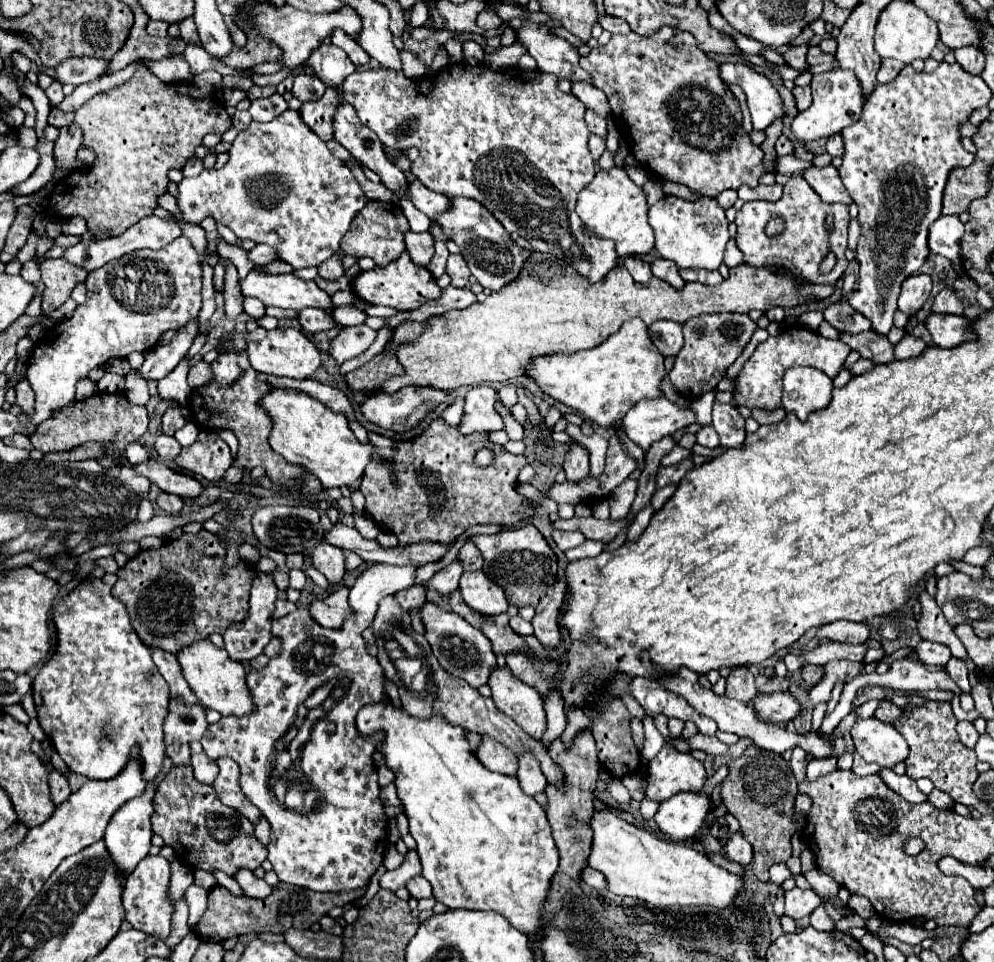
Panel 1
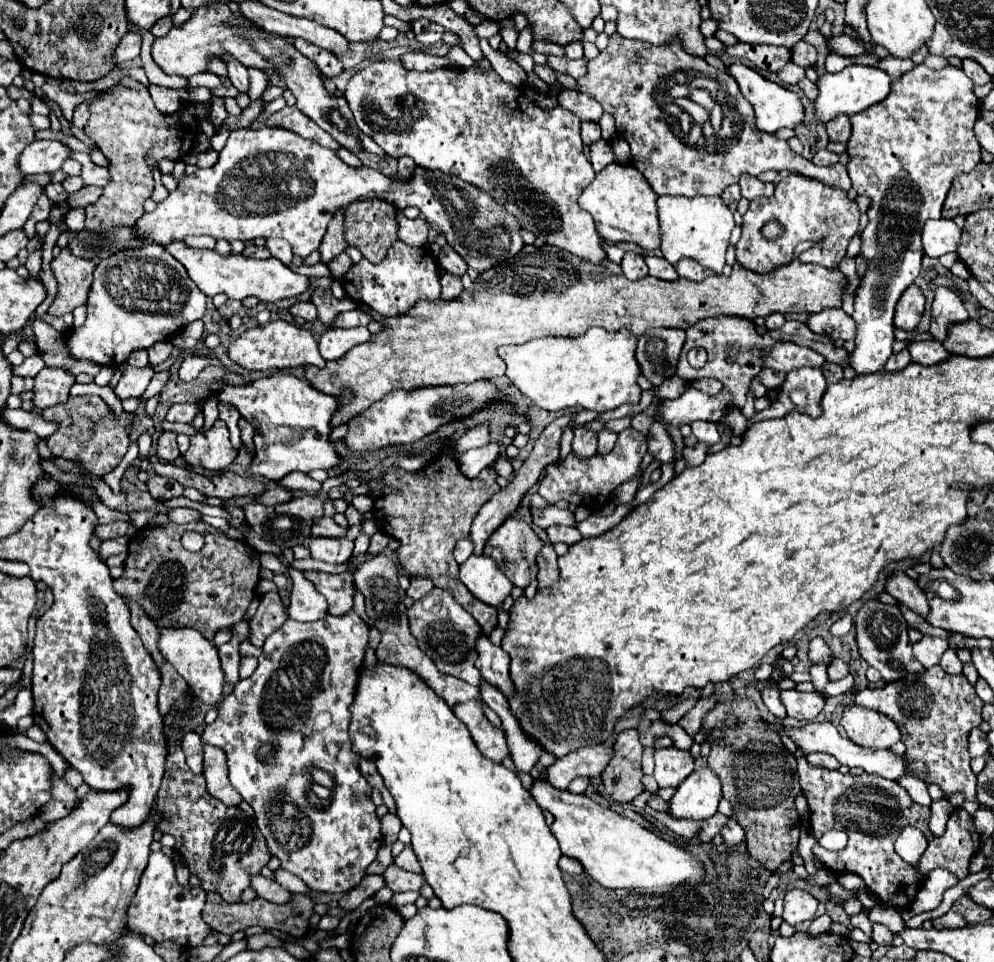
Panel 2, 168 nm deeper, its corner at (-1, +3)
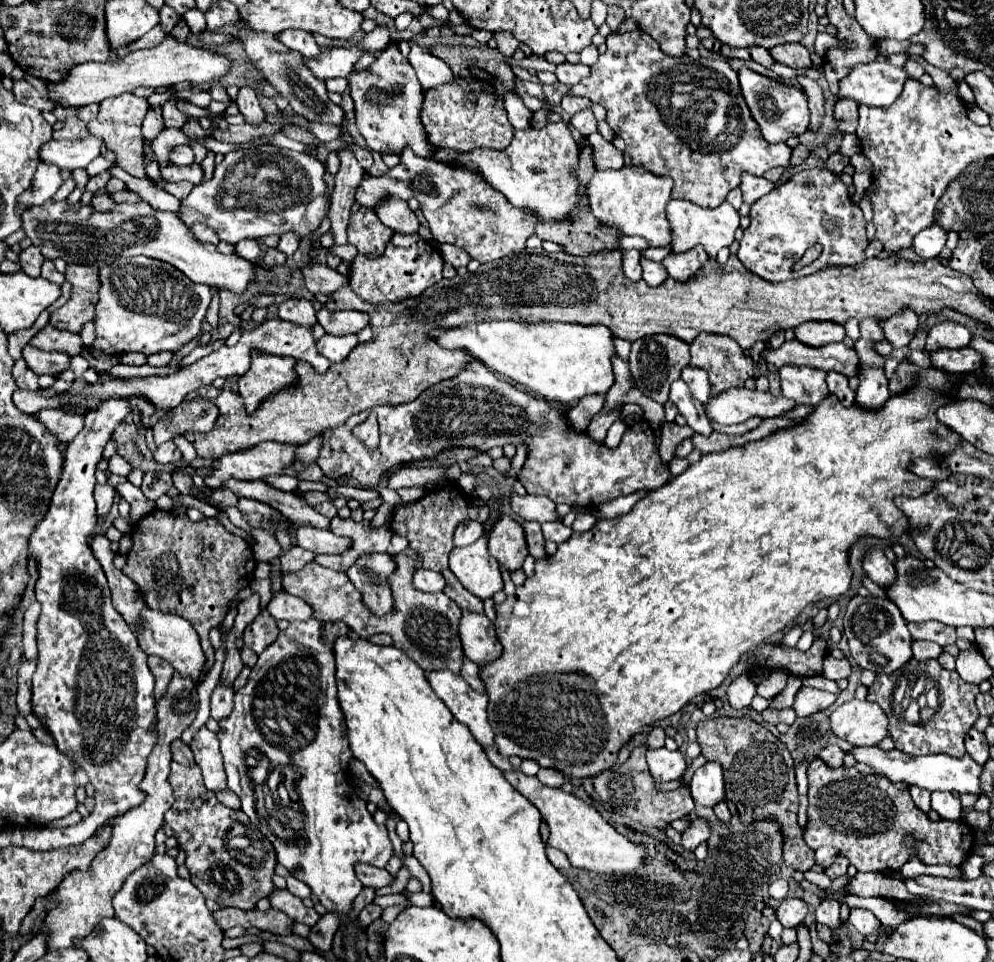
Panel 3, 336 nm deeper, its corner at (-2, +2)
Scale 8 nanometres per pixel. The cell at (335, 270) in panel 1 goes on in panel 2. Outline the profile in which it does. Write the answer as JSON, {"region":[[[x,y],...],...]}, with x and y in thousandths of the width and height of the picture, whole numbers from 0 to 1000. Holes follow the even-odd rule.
{"region":[[[342,221],[338,228],[334,228],[334,232],[330,234],[330,240],[328,240],[328,246],[326,246],[326,251],[324,251],[324,255],[322,255],[322,271],[324,273],[332,273],[338,265],[342,265],[342,263],[346,263],[346,259],[350,257],[350,253],[346,251],[346,236],[344,236],[344,223],[346,221]]]}

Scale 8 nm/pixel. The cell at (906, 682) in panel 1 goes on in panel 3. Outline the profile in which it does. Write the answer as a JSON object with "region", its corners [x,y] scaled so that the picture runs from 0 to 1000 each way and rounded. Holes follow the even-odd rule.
{"region":[[[858,620],[850,634],[848,659],[854,665],[854,676],[860,688],[866,694],[872,694],[880,701],[896,701],[910,688],[914,688],[914,684],[919,684],[916,659],[912,655],[912,647],[906,640],[904,632],[896,628],[892,622]]]}

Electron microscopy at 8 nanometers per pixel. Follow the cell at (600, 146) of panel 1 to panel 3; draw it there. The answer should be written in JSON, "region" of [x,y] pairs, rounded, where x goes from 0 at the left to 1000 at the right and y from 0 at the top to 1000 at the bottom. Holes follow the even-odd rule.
{"region":[[[593,112],[580,116],[580,121],[574,121],[572,123],[572,129],[578,135],[582,135],[587,141],[593,141],[593,139],[601,137],[601,125],[599,125],[599,121],[597,121],[597,116]]]}

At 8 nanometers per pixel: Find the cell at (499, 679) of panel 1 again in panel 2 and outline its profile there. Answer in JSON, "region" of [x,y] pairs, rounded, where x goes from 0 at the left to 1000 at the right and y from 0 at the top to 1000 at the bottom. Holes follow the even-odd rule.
{"region":[[[485,660],[481,664],[479,675],[481,675],[479,693],[483,695],[489,710],[493,710],[501,718],[505,718],[507,725],[513,725],[515,722],[515,706],[513,706],[511,681],[503,673],[497,673],[489,660]]]}

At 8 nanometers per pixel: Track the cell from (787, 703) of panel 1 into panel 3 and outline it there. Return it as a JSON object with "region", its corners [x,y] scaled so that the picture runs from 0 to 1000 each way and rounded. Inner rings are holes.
{"region":[[[806,715],[800,723],[800,740],[804,746],[808,744],[816,744],[824,738],[830,738],[834,736],[838,730],[842,728],[842,721],[836,721],[836,719],[830,719],[830,717],[822,717],[822,715]]]}

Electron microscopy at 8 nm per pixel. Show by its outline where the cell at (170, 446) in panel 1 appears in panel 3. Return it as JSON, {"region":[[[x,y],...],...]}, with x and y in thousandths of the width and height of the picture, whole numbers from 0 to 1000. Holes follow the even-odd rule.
{"region":[[[170,457],[170,459],[162,462],[162,464],[154,470],[154,478],[160,480],[160,482],[176,482],[176,480],[182,478],[182,470],[180,470],[180,466],[176,464],[176,459]]]}

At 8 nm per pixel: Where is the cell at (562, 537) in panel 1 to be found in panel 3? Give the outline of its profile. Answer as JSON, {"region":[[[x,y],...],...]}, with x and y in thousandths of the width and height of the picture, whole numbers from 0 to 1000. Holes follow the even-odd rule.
{"region":[[[558,541],[558,543],[548,543],[548,545],[544,545],[544,551],[546,551],[546,557],[548,557],[548,561],[556,561],[556,563],[568,563],[572,557],[574,557],[574,549],[570,549],[570,547],[566,547],[566,543],[562,543],[562,541]]]}

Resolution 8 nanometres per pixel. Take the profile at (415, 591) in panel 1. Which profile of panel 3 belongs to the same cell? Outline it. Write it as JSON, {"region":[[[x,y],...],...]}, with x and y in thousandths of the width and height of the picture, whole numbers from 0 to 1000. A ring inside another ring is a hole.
{"region":[[[422,590],[415,599],[415,609],[426,613],[426,615],[446,615],[448,611],[448,601],[436,593]]]}

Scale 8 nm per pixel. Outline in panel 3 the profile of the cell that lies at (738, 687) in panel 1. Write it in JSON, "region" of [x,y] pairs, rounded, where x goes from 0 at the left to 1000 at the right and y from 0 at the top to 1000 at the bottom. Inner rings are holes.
{"region":[[[752,744],[711,746],[701,753],[701,771],[711,790],[721,790],[729,805],[729,830],[741,838],[745,854],[754,857],[766,850],[780,850],[786,857],[790,877],[788,894],[798,902],[812,906],[820,898],[820,886],[810,877],[808,863],[802,857],[804,827],[800,815],[798,788],[788,771]]]}

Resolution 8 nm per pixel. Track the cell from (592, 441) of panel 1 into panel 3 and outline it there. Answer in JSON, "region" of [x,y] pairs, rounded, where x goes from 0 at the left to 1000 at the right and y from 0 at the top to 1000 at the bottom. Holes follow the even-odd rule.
{"region":[[[621,437],[615,445],[613,445],[613,449],[611,449],[611,455],[609,455],[609,464],[613,464],[613,466],[619,466],[619,464],[623,464],[623,459],[625,459],[625,453],[629,451],[629,447],[631,447],[631,441],[627,439],[627,437]]]}

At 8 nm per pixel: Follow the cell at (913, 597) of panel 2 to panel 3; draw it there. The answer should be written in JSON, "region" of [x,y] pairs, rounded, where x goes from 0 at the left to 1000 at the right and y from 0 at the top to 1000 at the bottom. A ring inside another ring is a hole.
{"region":[[[874,570],[868,580],[868,593],[870,597],[884,609],[896,609],[900,603],[900,590],[892,582],[886,570]]]}

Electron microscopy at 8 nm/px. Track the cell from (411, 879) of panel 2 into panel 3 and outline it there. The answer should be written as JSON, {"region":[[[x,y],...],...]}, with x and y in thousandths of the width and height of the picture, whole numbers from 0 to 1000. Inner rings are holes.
{"region":[[[359,898],[359,913],[363,915],[365,921],[373,921],[373,923],[383,923],[395,917],[395,911],[389,904],[371,898]]]}

